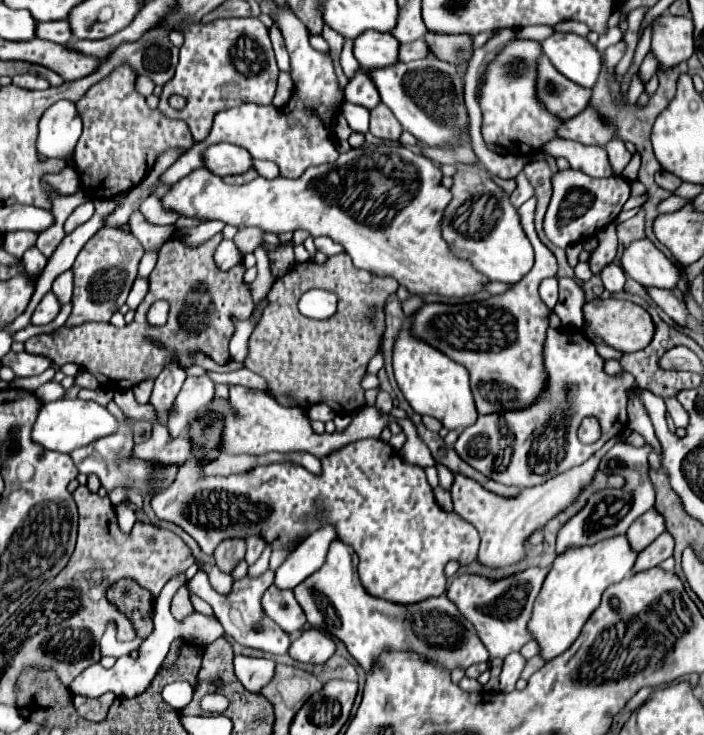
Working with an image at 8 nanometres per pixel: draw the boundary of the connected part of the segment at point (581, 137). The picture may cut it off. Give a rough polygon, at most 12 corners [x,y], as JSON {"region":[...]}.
{"region":[[594,109],[564,121],[556,133],[582,145],[606,145],[614,127]]}

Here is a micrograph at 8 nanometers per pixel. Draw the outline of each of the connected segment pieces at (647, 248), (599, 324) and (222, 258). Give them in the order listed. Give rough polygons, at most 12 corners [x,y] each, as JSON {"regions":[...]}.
{"regions":[[[650,239],[632,241],[620,257],[642,287],[674,289],[680,269]],[[630,301],[584,305],[586,337],[628,353],[654,337],[650,313]],[[220,241],[214,263],[220,271],[242,263],[242,255],[232,241]]]}

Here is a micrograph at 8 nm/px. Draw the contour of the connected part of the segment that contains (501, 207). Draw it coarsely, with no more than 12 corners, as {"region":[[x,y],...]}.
{"region":[[456,165],[442,237],[490,281],[534,265],[508,195]]}

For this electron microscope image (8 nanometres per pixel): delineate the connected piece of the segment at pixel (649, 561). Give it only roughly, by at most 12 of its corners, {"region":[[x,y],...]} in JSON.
{"region":[[670,533],[656,537],[638,553],[632,573],[656,567],[674,551]]}

